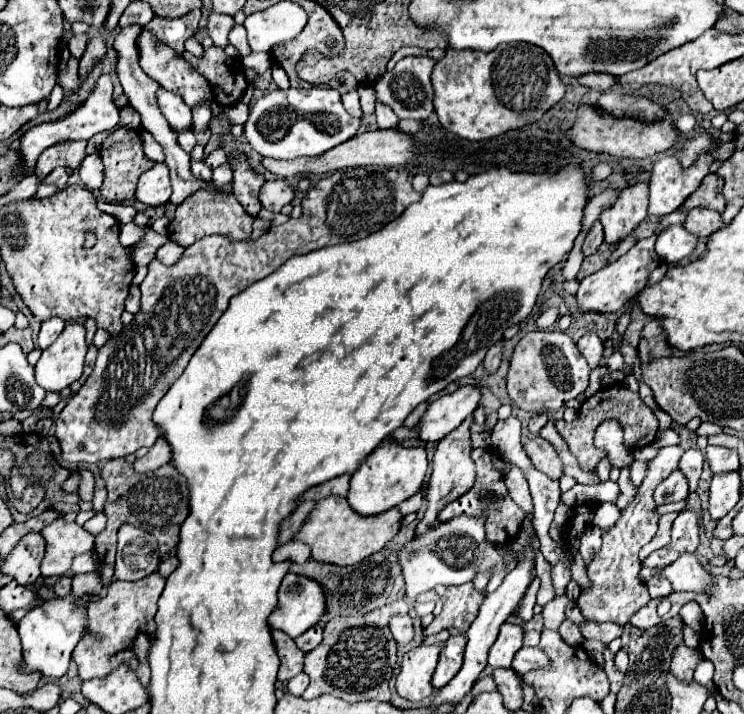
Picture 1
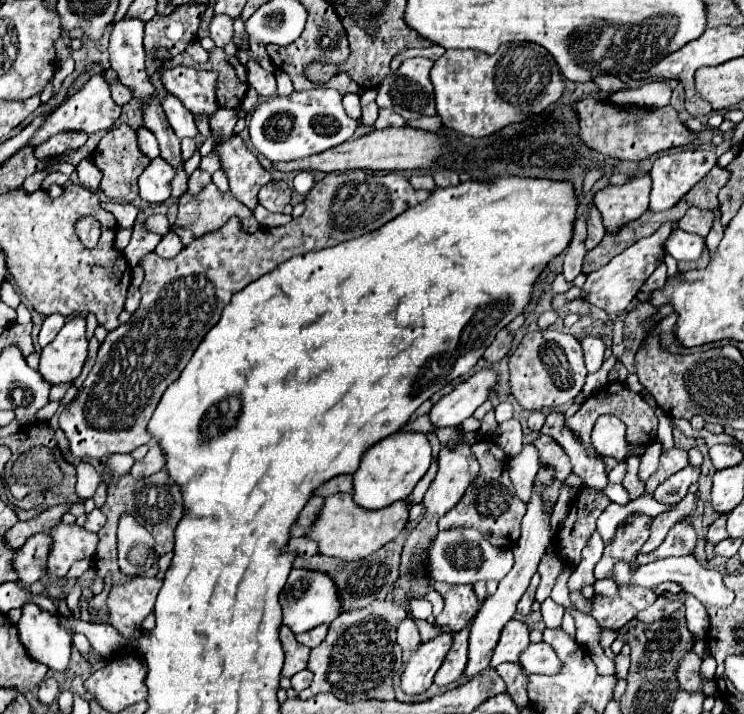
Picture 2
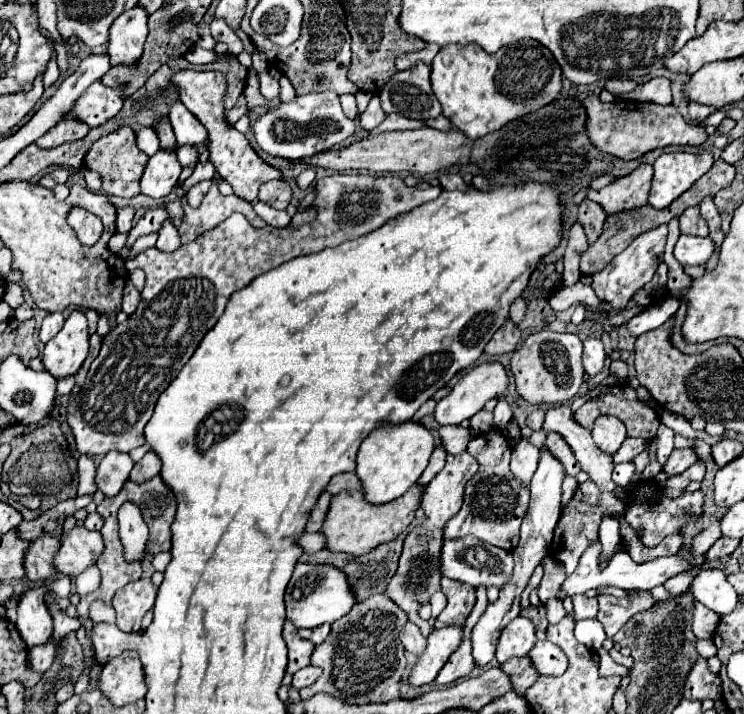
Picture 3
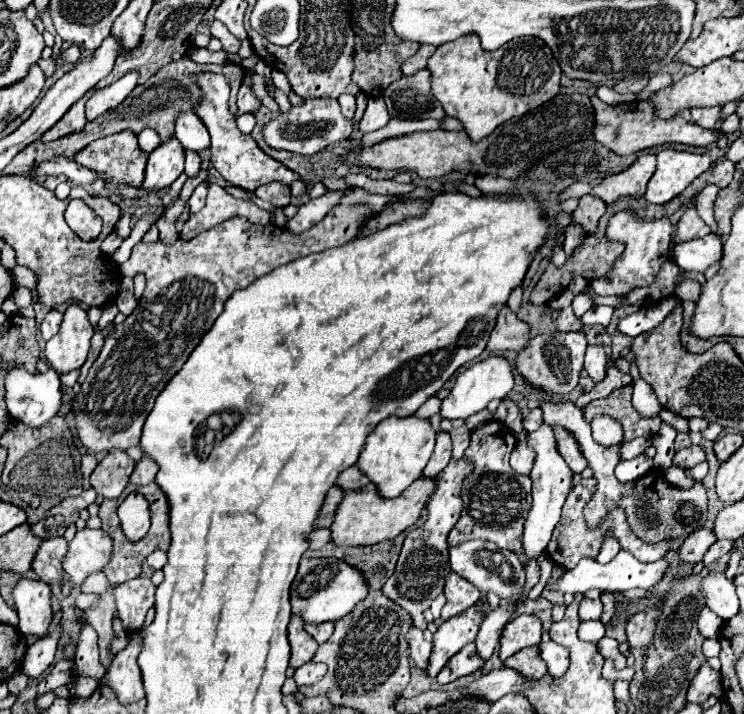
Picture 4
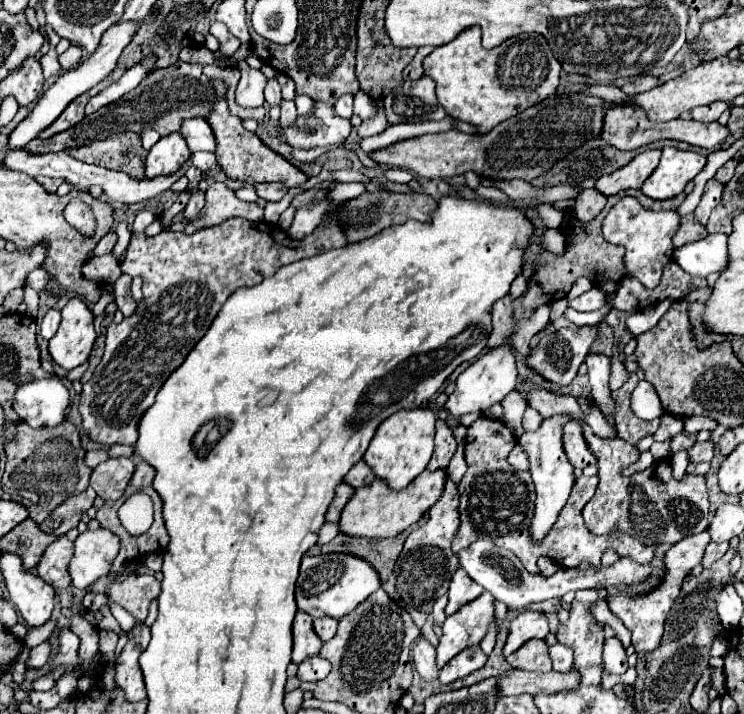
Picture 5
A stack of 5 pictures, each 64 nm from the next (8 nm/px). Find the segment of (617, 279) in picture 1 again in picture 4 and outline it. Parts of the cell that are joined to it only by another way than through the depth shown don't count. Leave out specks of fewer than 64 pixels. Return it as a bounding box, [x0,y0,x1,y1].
[592,212,670,296]

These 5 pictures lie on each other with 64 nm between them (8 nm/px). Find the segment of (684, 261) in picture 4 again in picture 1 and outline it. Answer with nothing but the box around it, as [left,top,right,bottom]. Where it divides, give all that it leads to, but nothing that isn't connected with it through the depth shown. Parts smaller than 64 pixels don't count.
[656,226,696,264]

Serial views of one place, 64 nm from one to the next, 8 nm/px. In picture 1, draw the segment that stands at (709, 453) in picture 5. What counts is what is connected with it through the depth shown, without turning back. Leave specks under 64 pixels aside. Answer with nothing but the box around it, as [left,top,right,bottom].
[576,446,684,626]

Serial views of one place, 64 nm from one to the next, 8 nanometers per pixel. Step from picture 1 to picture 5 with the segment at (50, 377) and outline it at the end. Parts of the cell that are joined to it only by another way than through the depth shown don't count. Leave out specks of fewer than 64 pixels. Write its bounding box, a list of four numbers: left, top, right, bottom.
[48,298,96,370]

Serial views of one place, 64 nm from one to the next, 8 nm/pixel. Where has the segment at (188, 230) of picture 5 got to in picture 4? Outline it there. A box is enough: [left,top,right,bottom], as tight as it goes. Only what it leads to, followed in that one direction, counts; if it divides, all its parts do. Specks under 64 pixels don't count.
[180,184,270,240]

